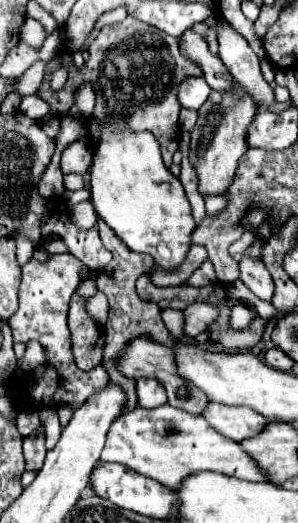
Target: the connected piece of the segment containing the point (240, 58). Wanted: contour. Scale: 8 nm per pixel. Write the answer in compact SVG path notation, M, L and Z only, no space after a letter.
M223 20L223 26L219 28L217 34L217 42L219 42L219 58L229 68L235 82L251 94L251 98L259 108L267 110L269 106L273 106L277 102L273 88L263 78L259 58L247 44L247 40L239 32L235 32L229 22Z

